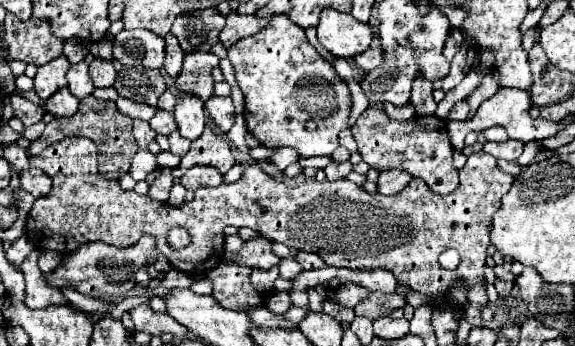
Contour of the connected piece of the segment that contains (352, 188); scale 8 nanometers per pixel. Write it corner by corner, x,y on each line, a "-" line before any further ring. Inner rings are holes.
64,138
60,142
50,144
44,152
38,156
28,156
30,166
40,168
44,174
52,178
52,190
50,194
36,200
34,208
28,214
26,232
30,242
40,250
54,250
58,254
70,254
74,248
86,242
102,240
114,246
130,246
138,242
140,236
152,234
156,238
160,254
164,254
170,264
186,274
204,274
210,268
218,266
224,256
224,228
226,226
248,226
256,230
260,236
268,238
270,242
282,242
290,248
304,250
304,252
316,252
324,258
328,266
344,266
344,268
386,268
394,272
398,282
404,282
412,290
432,294
436,300
446,300
446,292
454,280
464,280
464,286
468,286
468,304
460,310
462,316
468,316
470,326
482,326
480,318
480,306
488,304
486,290
484,290
484,264
486,264
486,252
490,246
490,224
492,216
502,206
502,196
510,190
514,176
500,172
496,166
496,158
486,152
476,152
468,156
466,166
460,170
460,184
454,192
440,196
436,192
430,192
430,186
424,180
412,178
412,182
394,196
384,194
368,194
354,182
342,178
334,182
318,182
316,178
308,178
308,182
302,182
300,186
286,186
284,182
278,182
276,178
268,176
260,162
248,164
244,168
244,174
240,180
232,184
220,184
216,188
198,188
194,200
184,202
182,206
170,206
168,202
156,202
150,200
150,196
140,196
134,190
122,190
116,180
106,180
96,170
98,160
98,148
88,138
-
172,228
184,228
190,234
190,244
186,248
172,248
168,244
168,232
-
446,248
456,248
460,252
460,266
456,270
444,270
438,264
440,252

